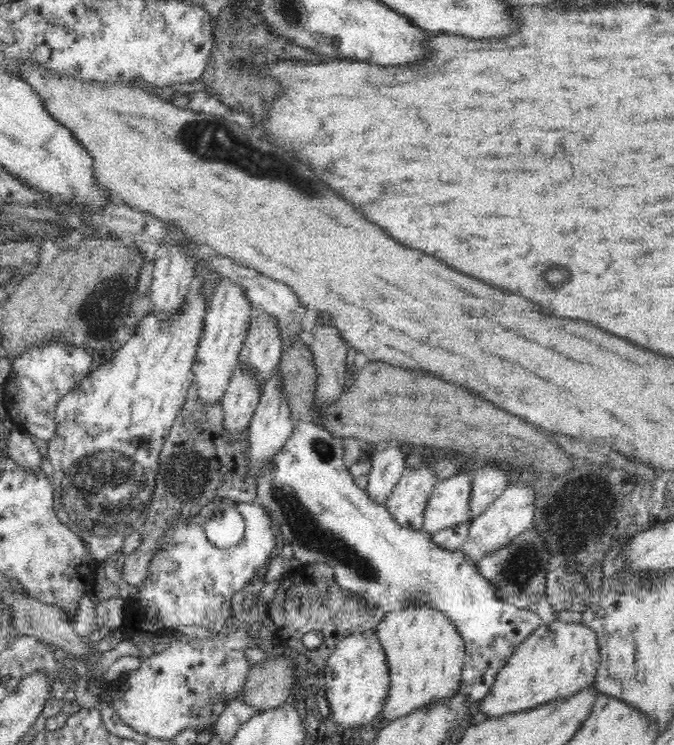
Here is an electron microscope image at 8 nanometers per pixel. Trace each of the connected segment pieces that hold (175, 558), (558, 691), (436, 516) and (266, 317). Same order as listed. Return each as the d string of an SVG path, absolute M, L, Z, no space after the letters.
M215 498L208 502L194 520L188 520L188 524L182 524L168 532L168 546L158 554L156 562L152 564L150 577L138 586L140 596L137 600L140 600L140 604L134 602L130 605L136 607L138 618L144 616L138 622L146 622L140 626L142 630L134 629L134 632L130 631L128 634L128 638L132 638L136 646L138 642L151 639L150 633L157 631L158 628L167 632L174 629L176 632L176 629L180 630L188 625L202 626L211 633L224 630L226 626L222 624L230 618L232 595L246 587L256 570L268 565L270 556L276 550L278 527L268 509L258 499L233 503L245 520L245 535L238 546L220 548L210 542L206 532L206 522L212 518L217 508L223 506L218 504L219 499Z
M553 620L550 624L540 623L534 633L514 652L506 666L498 672L492 692L481 700L480 711L488 718L530 710L540 704L578 692L595 680L602 658L599 633L584 621Z
M470 470L460 471L449 478L441 478L426 507L423 529L429 533L435 533L445 528L452 528L457 524L470 523L473 519L472 488L474 488L474 473Z
M255 311L239 354L239 361L255 366L264 375L264 380L281 361L282 337L278 327L276 315Z

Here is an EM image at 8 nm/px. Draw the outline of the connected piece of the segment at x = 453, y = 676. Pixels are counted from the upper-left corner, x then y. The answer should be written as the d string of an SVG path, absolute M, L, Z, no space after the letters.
M416 600L406 608L392 610L375 628L388 653L392 673L390 694L383 709L385 718L390 721L455 691L460 682L466 652L464 638L452 617L428 604L427 600Z

